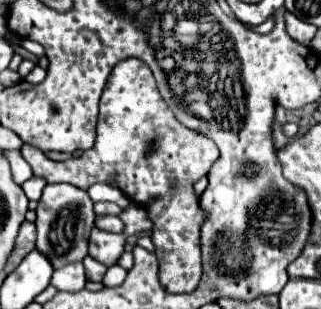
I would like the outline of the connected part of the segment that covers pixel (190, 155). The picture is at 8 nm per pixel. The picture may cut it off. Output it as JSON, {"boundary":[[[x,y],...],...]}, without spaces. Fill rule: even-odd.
{"boundary":[[[123,59],[115,69],[111,71],[107,85],[101,95],[99,105],[99,123],[97,123],[97,141],[95,145],[85,151],[79,159],[67,159],[63,163],[51,161],[45,157],[41,149],[35,149],[33,145],[21,147],[23,159],[31,165],[35,177],[43,177],[47,183],[71,183],[83,191],[87,191],[95,183],[107,183],[119,187],[131,201],[143,205],[153,219],[153,245],[155,255],[159,259],[159,281],[161,285],[171,293],[189,293],[197,287],[201,279],[201,251],[199,251],[199,225],[203,223],[205,215],[201,209],[195,209],[199,205],[199,195],[193,193],[193,183],[201,177],[205,177],[211,169],[211,165],[219,159],[217,145],[193,131],[183,127],[167,107],[167,103],[161,99],[159,89],[155,85],[153,73],[141,59]],[[155,141],[155,151],[147,153],[149,143]]]}

